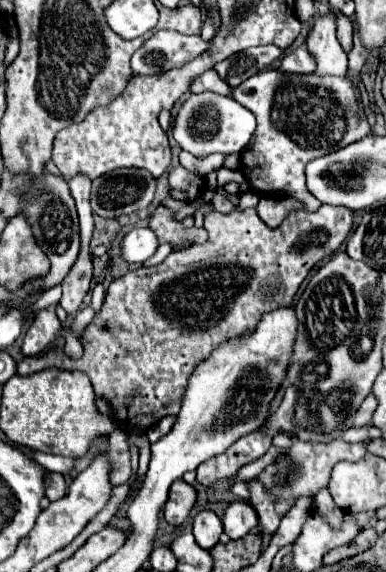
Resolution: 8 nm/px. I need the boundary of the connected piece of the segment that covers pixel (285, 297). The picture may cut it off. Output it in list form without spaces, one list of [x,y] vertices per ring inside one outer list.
[[[322,204],[316,212],[290,212],[278,228],[268,228],[258,218],[254,208],[246,208],[244,212],[232,210],[228,214],[212,210],[204,216],[204,228],[208,232],[208,240],[204,244],[172,250],[162,264],[152,268],[140,266],[110,282],[100,312],[78,338],[84,348],[80,358],[70,358],[62,346],[56,346],[40,356],[24,358],[18,364],[18,374],[28,376],[46,368],[80,370],[90,376],[96,396],[102,396],[110,404],[112,420],[124,432],[126,420],[132,428],[148,430],[164,416],[178,414],[188,376],[220,342],[254,330],[264,312],[292,304],[294,294],[312,266],[340,248],[352,228],[352,222],[352,210],[328,204]]]

